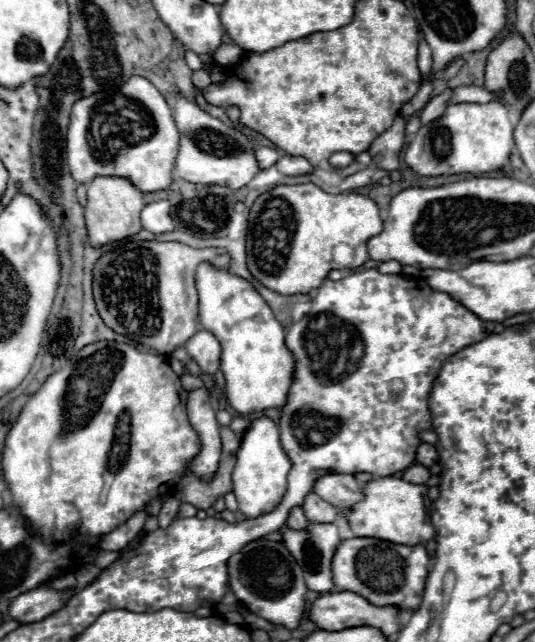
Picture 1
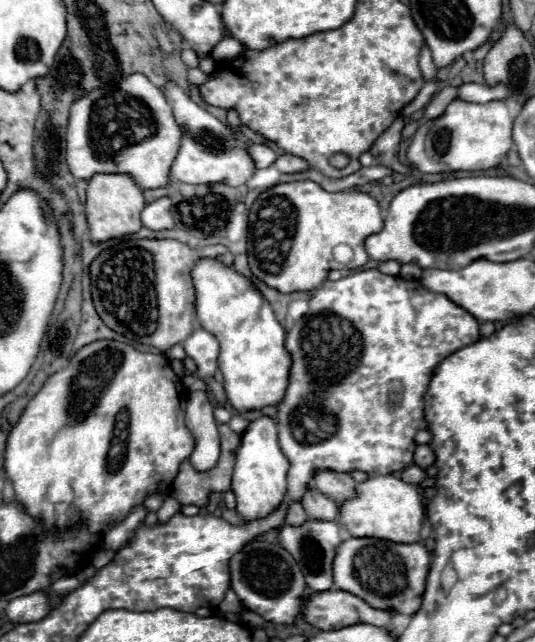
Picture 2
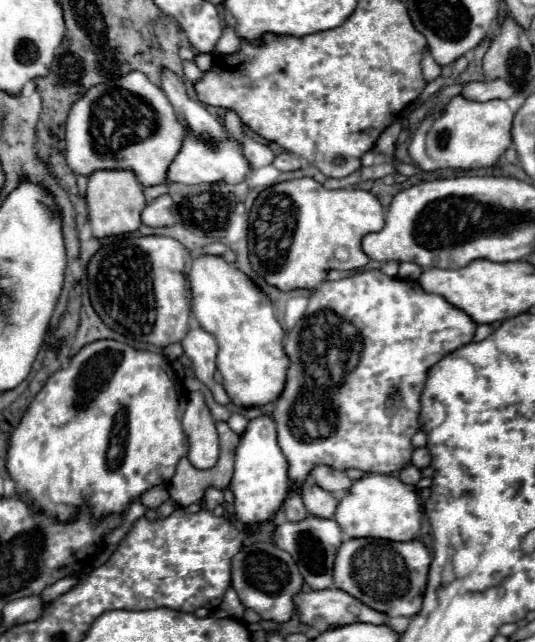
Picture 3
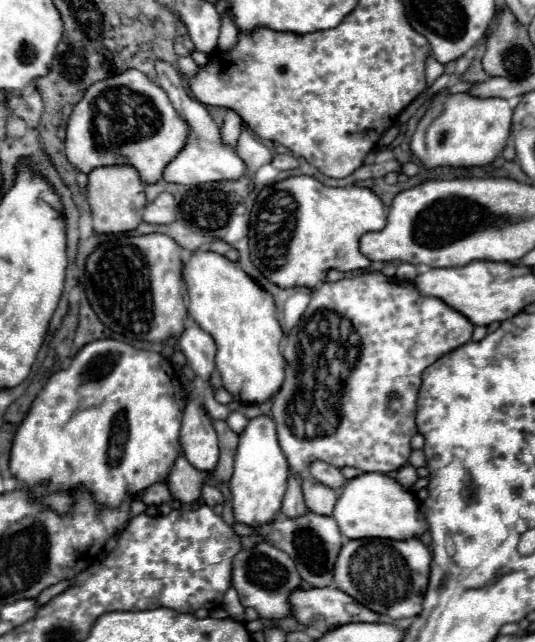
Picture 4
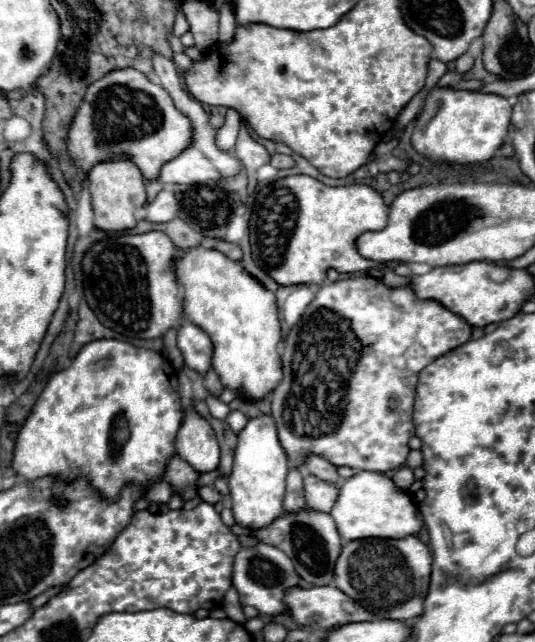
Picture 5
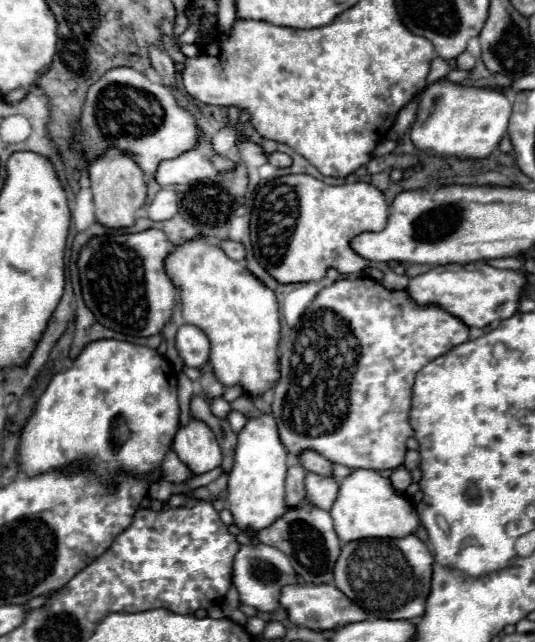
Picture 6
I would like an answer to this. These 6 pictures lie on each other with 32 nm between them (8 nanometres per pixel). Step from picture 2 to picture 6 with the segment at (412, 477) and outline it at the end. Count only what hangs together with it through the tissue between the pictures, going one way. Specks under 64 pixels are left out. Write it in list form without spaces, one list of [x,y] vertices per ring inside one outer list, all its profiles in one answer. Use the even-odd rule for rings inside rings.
[[[404,466],[396,468],[390,476],[390,482],[392,486],[398,490],[398,492],[406,492],[406,488],[412,484],[412,476],[410,476],[410,470],[406,470]]]

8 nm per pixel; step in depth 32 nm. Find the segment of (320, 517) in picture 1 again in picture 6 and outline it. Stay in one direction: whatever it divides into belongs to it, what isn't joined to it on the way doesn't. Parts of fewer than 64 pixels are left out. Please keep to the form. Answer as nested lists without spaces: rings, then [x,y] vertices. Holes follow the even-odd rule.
[[[308,472],[304,486],[306,486],[306,500],[310,504],[316,504],[316,508],[324,508],[324,510],[332,508],[338,496],[338,482],[334,478],[322,478],[318,474]]]

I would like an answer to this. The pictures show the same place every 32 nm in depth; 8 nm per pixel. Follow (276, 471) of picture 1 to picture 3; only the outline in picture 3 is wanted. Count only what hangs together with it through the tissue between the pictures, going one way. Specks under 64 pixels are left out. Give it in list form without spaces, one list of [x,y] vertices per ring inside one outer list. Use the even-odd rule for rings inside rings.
[[[270,416],[250,420],[240,436],[230,490],[234,492],[234,512],[244,524],[264,522],[282,508],[284,496],[288,494],[288,460],[278,446],[276,422]]]

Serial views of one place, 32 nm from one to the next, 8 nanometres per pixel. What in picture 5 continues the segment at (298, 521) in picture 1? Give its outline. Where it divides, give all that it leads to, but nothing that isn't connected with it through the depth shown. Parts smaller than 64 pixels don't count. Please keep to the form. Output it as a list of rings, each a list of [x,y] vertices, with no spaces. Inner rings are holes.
[[[290,468],[286,478],[286,496],[284,496],[284,514],[302,512],[306,508],[304,492],[302,492],[302,472],[298,468]]]

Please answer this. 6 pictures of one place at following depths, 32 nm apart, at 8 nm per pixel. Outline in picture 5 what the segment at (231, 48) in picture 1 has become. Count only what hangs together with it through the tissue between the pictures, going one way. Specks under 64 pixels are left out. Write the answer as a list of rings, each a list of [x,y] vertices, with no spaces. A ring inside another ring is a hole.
[[[226,2],[220,10],[220,44],[230,44],[236,34],[236,20],[232,14],[232,6]]]

